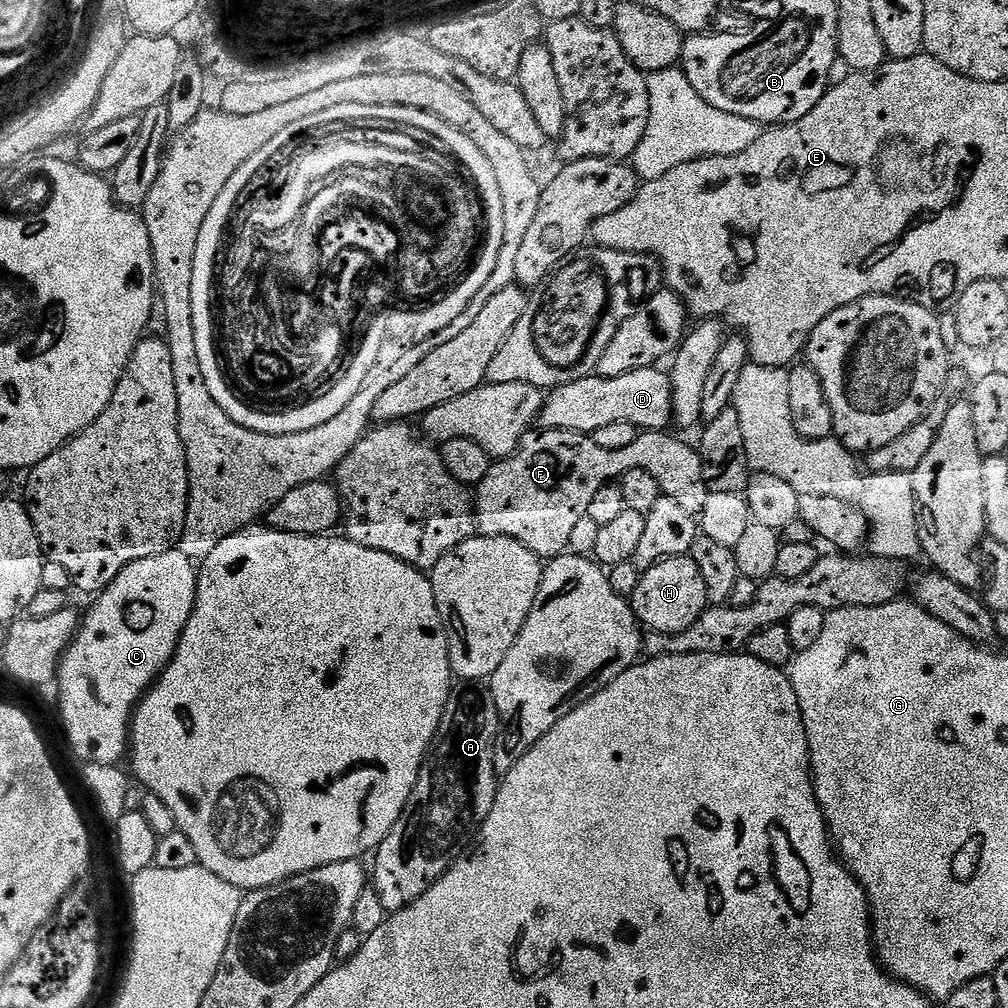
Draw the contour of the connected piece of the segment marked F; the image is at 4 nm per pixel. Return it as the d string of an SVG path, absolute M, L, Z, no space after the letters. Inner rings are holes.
M533 430L520 439L515 456L495 461L485 477L475 485L474 507L476 509L476 531L481 536L505 536L522 542L541 558L555 558L568 552L570 534L576 523L588 515L590 501L602 486L613 483L614 478L625 476L630 470L646 470L654 477L663 495L674 498L679 506L693 514L700 513L706 506L708 483L704 477L704 463L699 451L684 440L671 436L668 430L641 431L630 446L623 450L602 450L591 435L583 432L561 432L559 430Z

